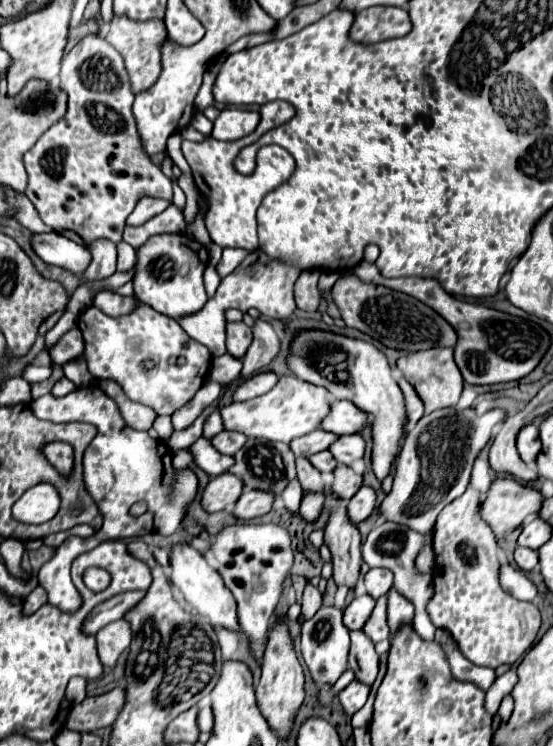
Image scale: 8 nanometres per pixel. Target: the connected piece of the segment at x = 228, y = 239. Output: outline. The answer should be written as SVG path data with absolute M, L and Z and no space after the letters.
M267 102L261 106L259 114L261 114L261 122L255 128L255 132L251 132L245 138L239 140L231 140L231 142L219 142L215 138L203 140L203 142L189 142L183 140L183 156L189 162L191 170L193 170L193 178L197 184L197 190L207 198L209 208L207 208L207 216L205 216L205 226L209 230L209 236L215 244L219 244L221 248L225 246L233 246L233 248L245 248L245 250L257 250L257 220L255 220L255 212L263 200L263 196L267 192L271 192L273 188L279 186L279 180L287 180L293 170L295 170L295 160L287 150L279 150L279 152L271 152L267 156L259 154L259 172L253 172L251 176L243 176L241 172L235 172L235 158L237 154L259 140L259 136L263 136L267 130L281 126L285 122L289 122L293 118L293 106L289 102Z

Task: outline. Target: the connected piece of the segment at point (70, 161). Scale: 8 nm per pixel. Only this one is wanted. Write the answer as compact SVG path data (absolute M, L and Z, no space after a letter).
M85 36L61 62L61 88L67 94L67 114L55 122L39 142L25 152L23 162L29 174L27 198L37 208L43 222L47 222L55 232L71 238L83 246L89 246L97 238L109 238L113 242L121 240L125 220L133 212L141 194L173 200L171 180L145 156L139 134L135 128L135 118L131 112L133 92L129 86L127 70L119 52L105 42L101 36Z

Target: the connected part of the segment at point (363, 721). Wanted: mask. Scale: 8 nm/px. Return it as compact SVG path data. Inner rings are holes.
M383 654L383 656L380 656L379 672L375 682L370 688L367 704L365 704L365 706L363 706L363 708L361 708L359 712L355 712L355 714L353 714L353 728L365 728L365 726L369 726L369 722L371 722L371 716L373 716L373 705L375 697L378 688L385 676L386 670L387 670L387 654Z

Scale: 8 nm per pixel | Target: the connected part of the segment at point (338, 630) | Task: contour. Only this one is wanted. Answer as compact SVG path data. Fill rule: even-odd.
M321 606L313 618L305 620L305 624L301 626L301 652L311 678L317 684L335 684L337 678L347 670L349 654L349 630L343 624L343 610L335 606Z

